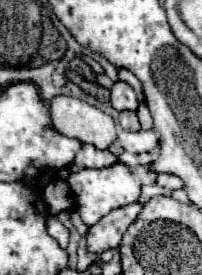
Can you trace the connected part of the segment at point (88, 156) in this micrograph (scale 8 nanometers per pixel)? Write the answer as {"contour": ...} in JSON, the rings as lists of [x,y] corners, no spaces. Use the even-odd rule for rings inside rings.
{"contour":[[[83,145],[83,147],[79,149],[79,153],[75,155],[75,161],[71,163],[71,167],[69,167],[69,169],[61,169],[61,171],[59,171],[59,177],[65,179],[69,173],[79,171],[79,169],[83,169],[83,167],[109,167],[109,165],[113,165],[115,161],[117,161],[117,157],[111,155],[109,151],[99,151],[99,149],[95,149],[93,145]]]}

